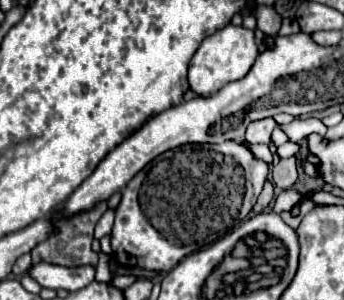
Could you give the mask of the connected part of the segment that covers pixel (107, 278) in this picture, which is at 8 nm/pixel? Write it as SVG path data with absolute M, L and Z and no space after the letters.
M100 253L100 263L96 267L96 281L102 281L102 283L110 283L112 281L112 275L110 275L110 267L108 267L108 261L112 257Z

